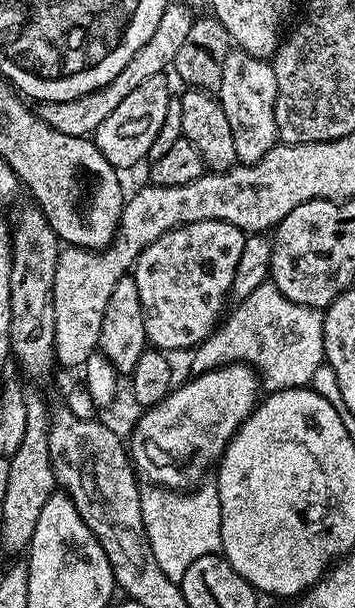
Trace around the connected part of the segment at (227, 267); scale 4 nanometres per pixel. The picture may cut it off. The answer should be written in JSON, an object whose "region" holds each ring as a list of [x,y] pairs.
{"region":[[[203,220],[168,230],[137,257],[131,276],[139,287],[145,337],[150,347],[189,352],[217,329],[226,309],[225,298],[227,302],[233,289],[246,237],[246,231],[235,224]]]}

